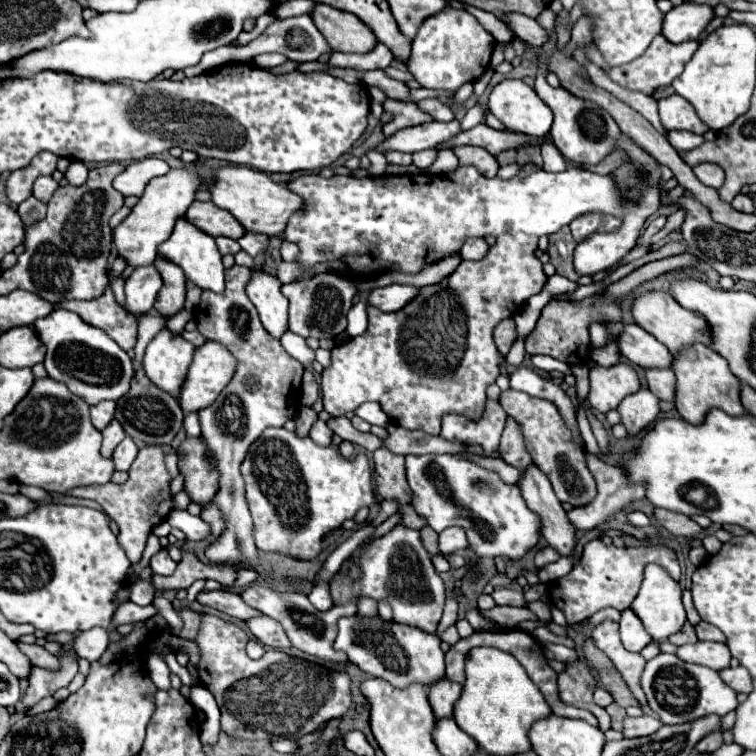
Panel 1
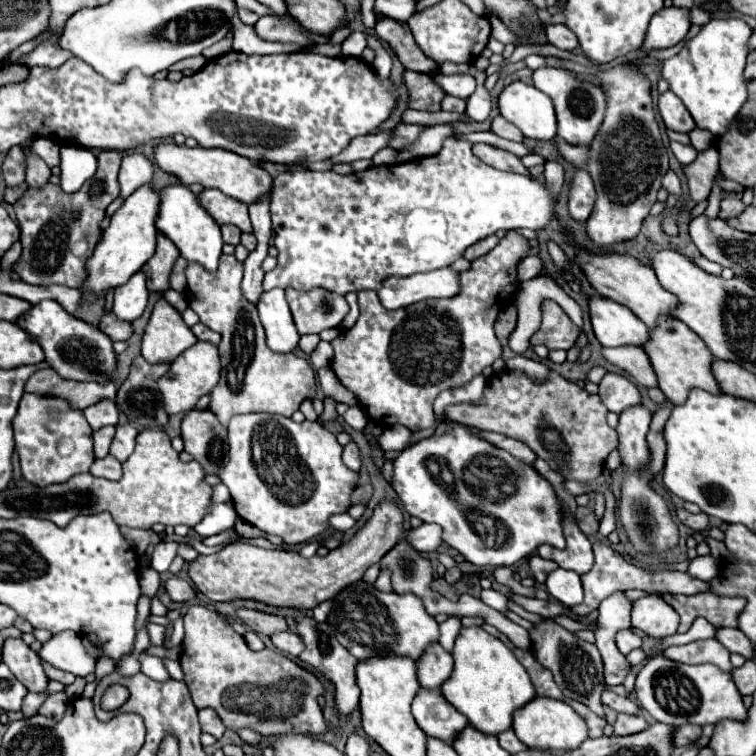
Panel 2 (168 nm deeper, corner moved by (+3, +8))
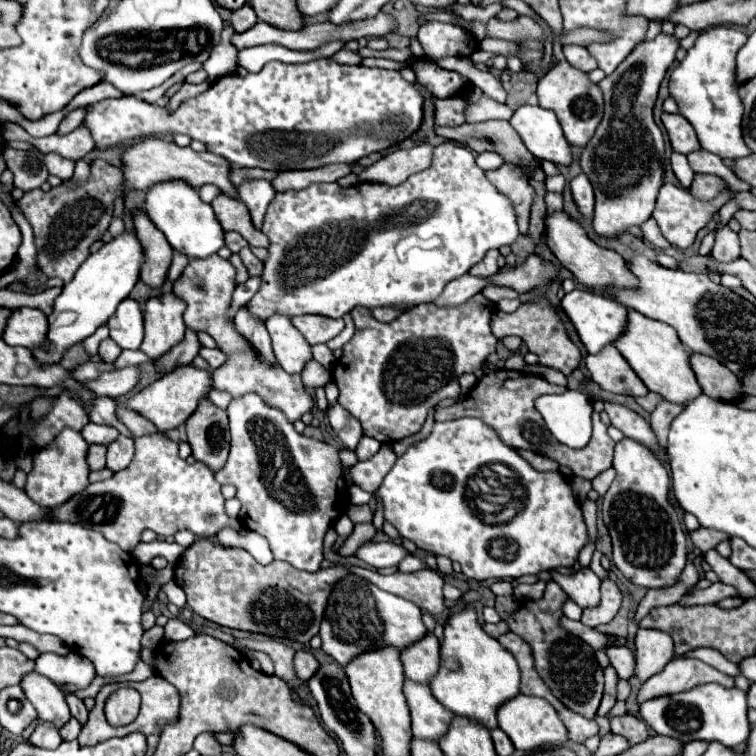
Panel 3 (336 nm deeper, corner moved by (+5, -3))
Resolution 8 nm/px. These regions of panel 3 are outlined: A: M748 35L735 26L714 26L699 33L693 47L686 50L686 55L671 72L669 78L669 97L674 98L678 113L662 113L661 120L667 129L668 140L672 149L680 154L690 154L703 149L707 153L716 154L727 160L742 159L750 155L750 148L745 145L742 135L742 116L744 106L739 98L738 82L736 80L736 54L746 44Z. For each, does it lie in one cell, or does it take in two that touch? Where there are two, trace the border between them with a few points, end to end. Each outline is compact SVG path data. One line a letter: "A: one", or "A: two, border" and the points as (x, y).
A: two, border (677, 113), (680, 113), (690, 124), (701, 148)

